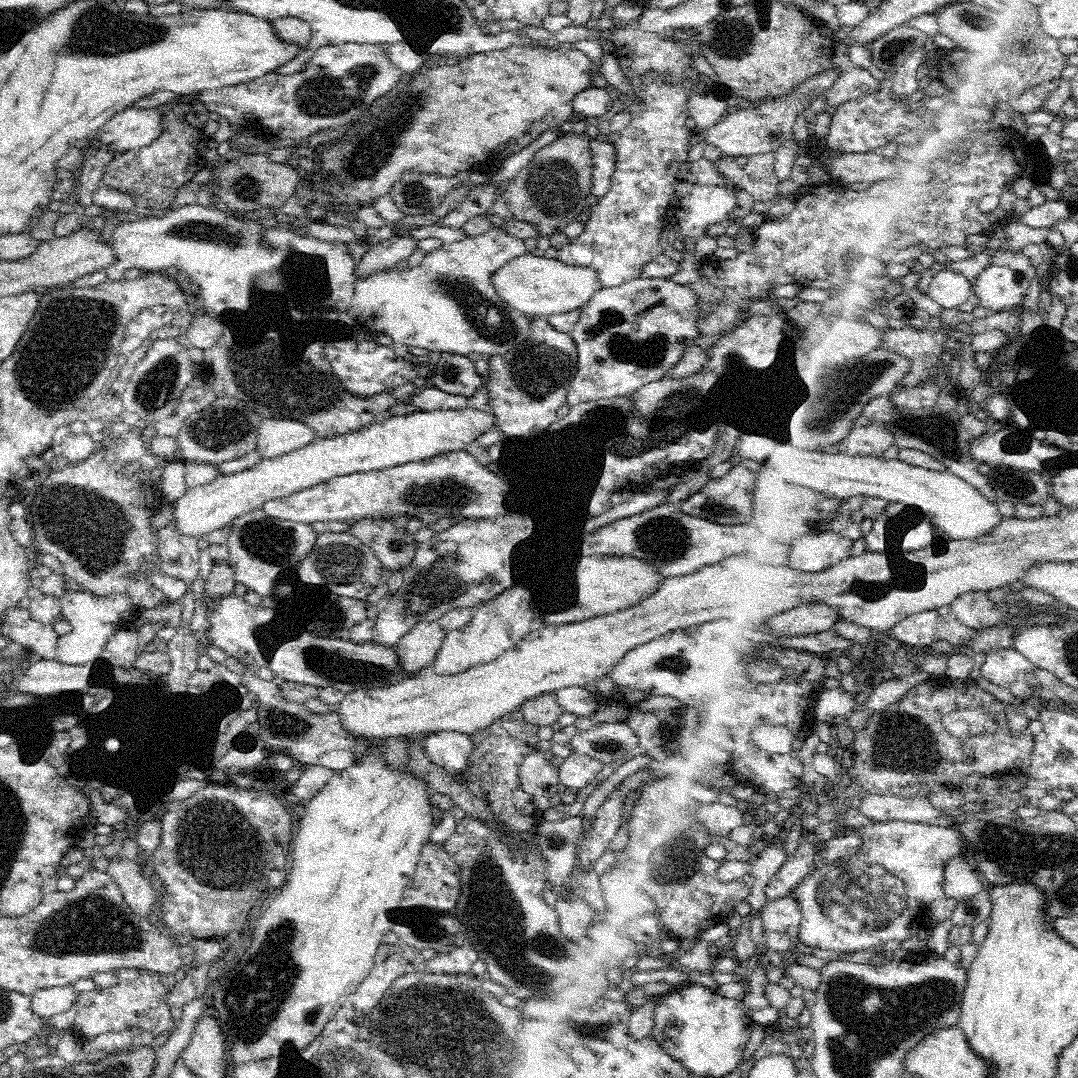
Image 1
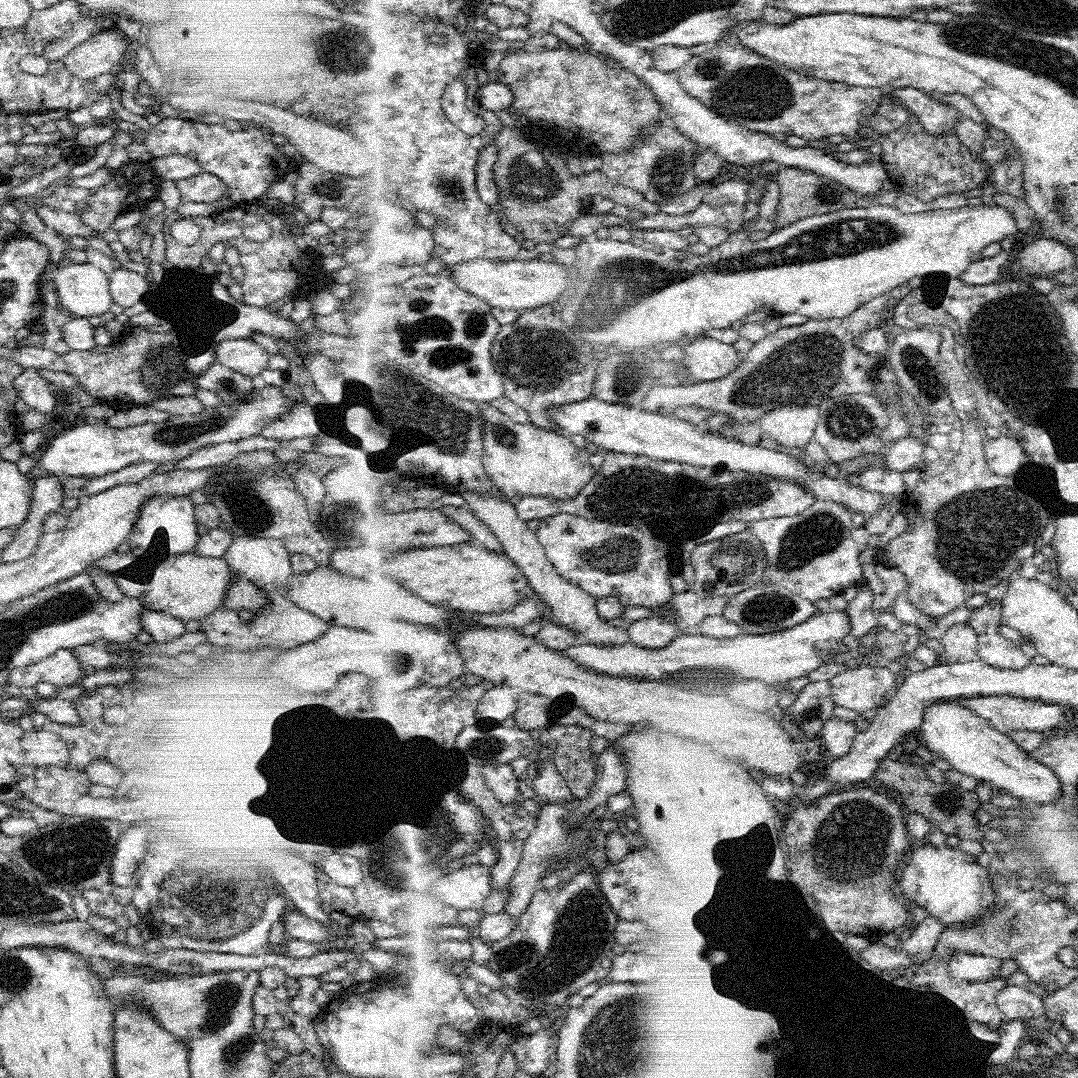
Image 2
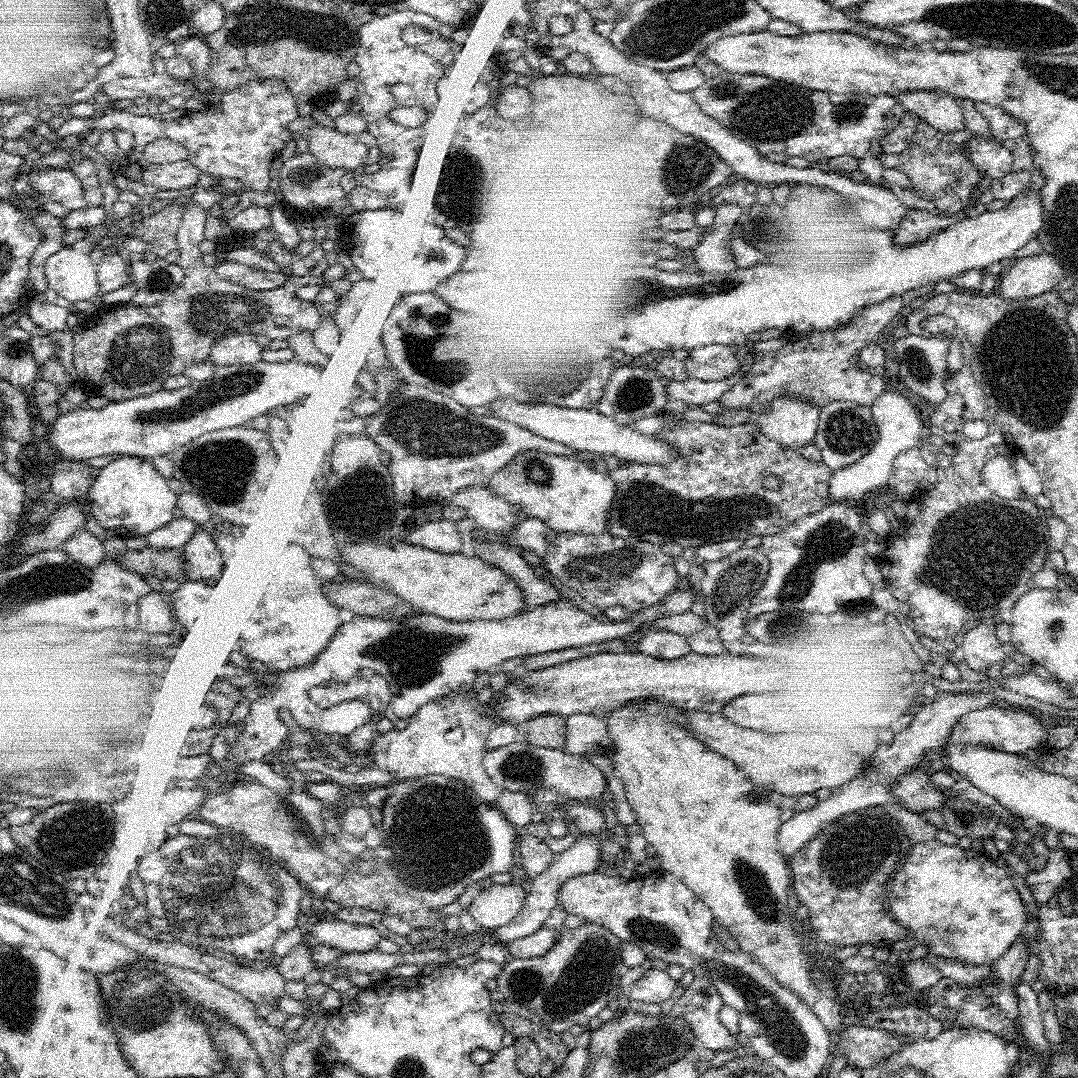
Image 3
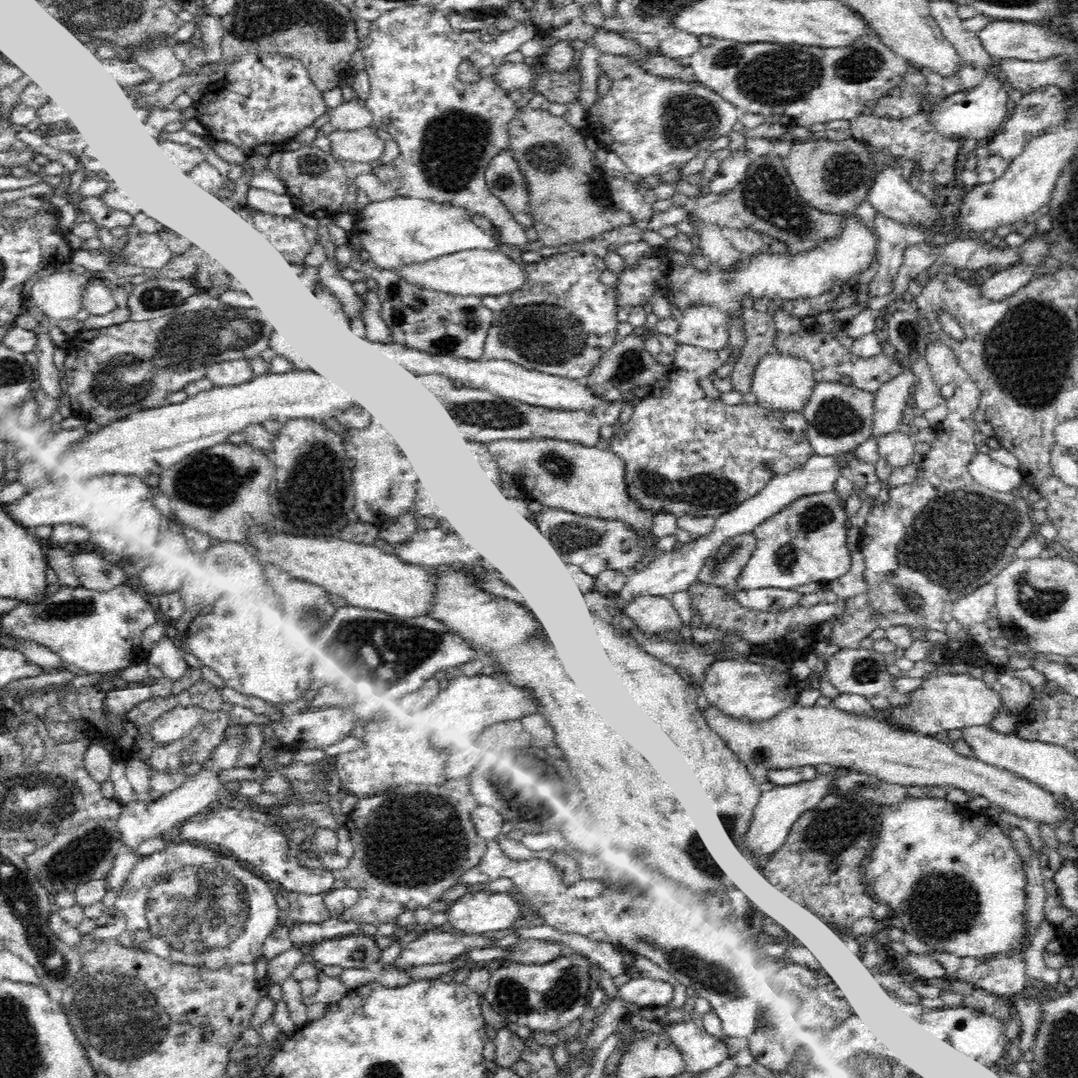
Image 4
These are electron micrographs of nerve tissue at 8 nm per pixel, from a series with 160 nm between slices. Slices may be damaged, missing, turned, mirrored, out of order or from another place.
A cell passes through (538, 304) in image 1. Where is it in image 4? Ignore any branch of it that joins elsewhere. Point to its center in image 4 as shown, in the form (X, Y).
(477, 273)

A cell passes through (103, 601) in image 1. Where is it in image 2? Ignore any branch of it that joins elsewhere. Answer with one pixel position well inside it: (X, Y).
(994, 651)

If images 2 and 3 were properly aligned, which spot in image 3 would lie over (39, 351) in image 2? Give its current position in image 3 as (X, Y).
(21, 334)

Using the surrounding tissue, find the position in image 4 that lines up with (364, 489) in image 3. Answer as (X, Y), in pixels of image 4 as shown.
(320, 496)

